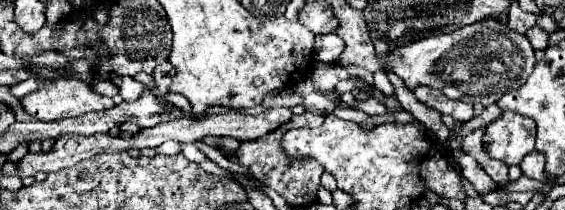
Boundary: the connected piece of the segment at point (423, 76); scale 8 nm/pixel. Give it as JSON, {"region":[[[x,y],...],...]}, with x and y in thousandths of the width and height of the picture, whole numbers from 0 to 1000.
{"region":[[[857,86],[842,114],[811,133],[793,162],[758,171],[690,248],[697,343],[733,429],[750,400],[786,438],[793,467],[828,495],[881,486],[896,438],[920,419],[949,305],[945,229],[927,162],[903,143],[878,86]]]}

